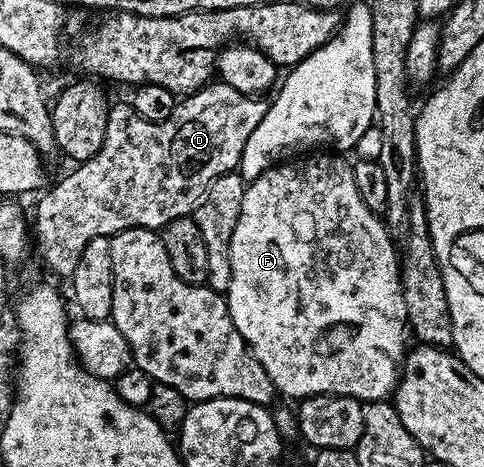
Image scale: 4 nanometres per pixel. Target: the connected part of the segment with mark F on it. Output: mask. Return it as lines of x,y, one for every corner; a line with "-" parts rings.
336,153
309,155
312,155
309,159
300,159
297,163
281,161
245,186
242,213
238,217
238,225
234,225
234,237
230,241
230,285
226,292
228,312
238,333
242,333
242,337
248,342
252,356
260,362
262,369
266,369
270,381
281,396
289,395
293,401
305,399
307,395
345,395
361,401
387,400
402,378
402,364
406,354
404,331
406,335
409,330
400,284
398,247
388,234
383,218
375,215
366,205
366,201
358,197
352,163

